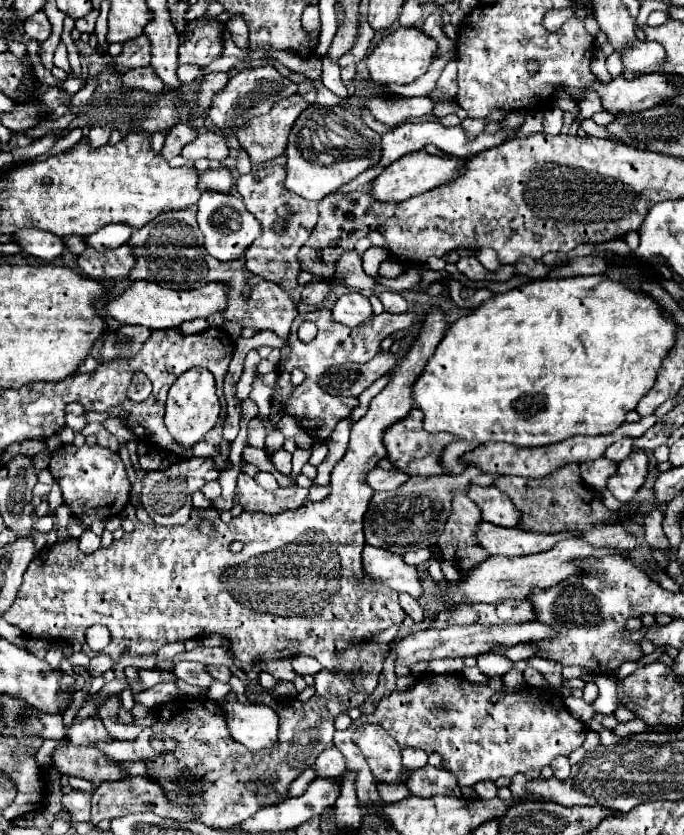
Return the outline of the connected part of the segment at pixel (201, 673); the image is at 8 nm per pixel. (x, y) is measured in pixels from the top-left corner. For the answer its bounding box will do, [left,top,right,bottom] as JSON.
[172,661,214,687]

